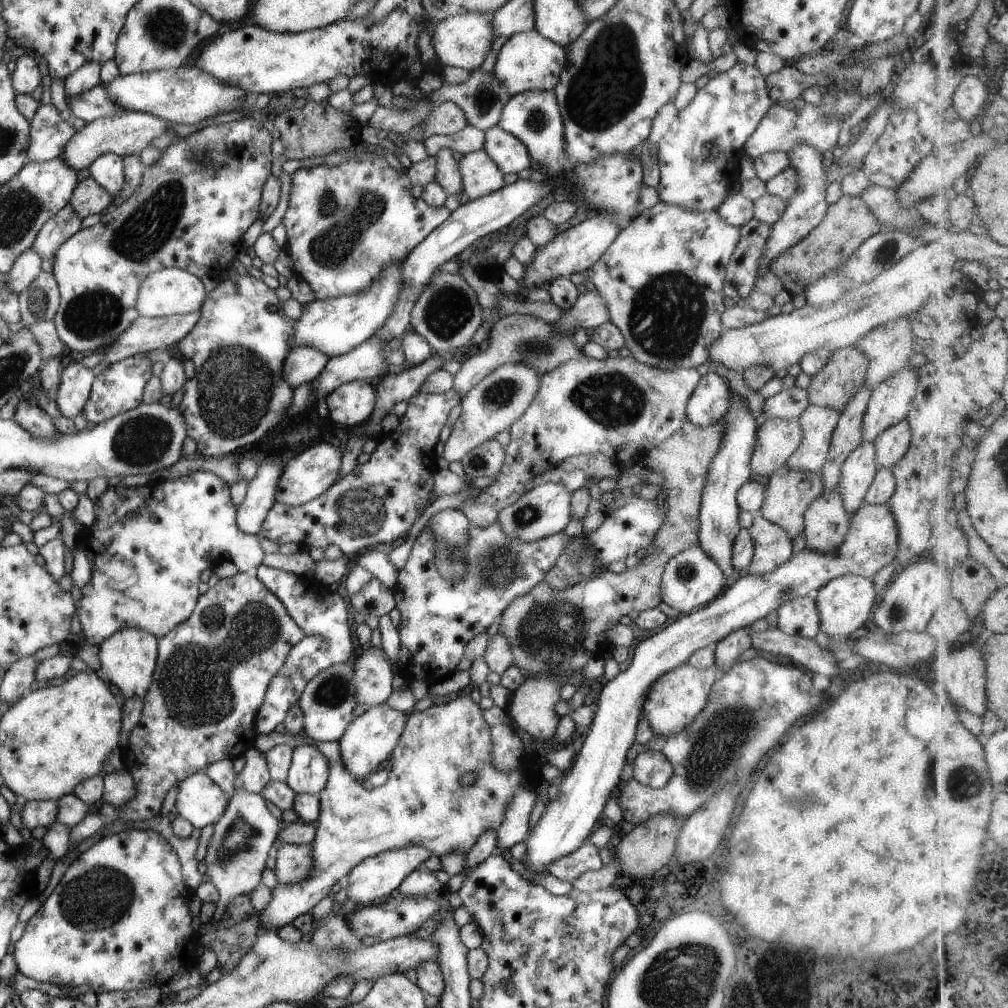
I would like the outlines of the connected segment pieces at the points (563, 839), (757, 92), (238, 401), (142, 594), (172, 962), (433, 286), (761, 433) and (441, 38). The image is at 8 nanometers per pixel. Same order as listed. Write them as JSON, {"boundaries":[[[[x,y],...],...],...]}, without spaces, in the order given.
{"boundaries":[[[[863,503],[851,515],[848,535],[832,554],[820,554],[804,548],[768,574],[752,576],[742,573],[732,586],[726,587],[712,602],[692,610],[664,630],[640,641],[630,666],[624,666],[616,678],[604,684],[598,705],[594,708],[594,720],[586,732],[586,740],[576,758],[573,758],[571,767],[562,775],[558,796],[548,801],[538,823],[525,838],[526,858],[523,864],[526,868],[534,874],[548,874],[550,862],[572,854],[582,846],[584,838],[592,834],[592,828],[608,798],[617,793],[622,770],[629,762],[626,755],[634,744],[638,722],[644,716],[644,702],[652,690],[652,684],[662,674],[686,663],[688,657],[697,650],[717,644],[731,632],[750,627],[786,601],[806,596],[812,591],[817,592],[833,578],[853,574],[872,579],[876,572],[893,562],[897,552],[898,526],[888,504],[874,506]]],[[[737,62],[727,72],[714,74],[714,78],[710,79],[706,86],[697,90],[696,96],[688,106],[678,111],[678,116],[670,124],[670,130],[657,142],[661,179],[656,189],[660,200],[668,204],[684,206],[688,210],[717,210],[730,196],[734,184],[740,182],[740,161],[745,152],[745,142],[766,116],[772,103],[765,76],[757,67]]],[[[232,274],[228,279],[221,280],[218,278],[218,286],[212,291],[207,293],[205,301],[200,308],[200,320],[196,322],[192,330],[176,343],[174,347],[175,353],[183,359],[192,360],[194,362],[194,378],[186,381],[184,384],[184,396],[182,396],[182,402],[178,404],[178,410],[180,414],[184,414],[184,420],[186,420],[186,432],[187,436],[190,436],[192,440],[196,441],[197,450],[202,454],[204,458],[217,458],[220,459],[225,456],[230,456],[231,453],[238,452],[239,449],[244,447],[250,447],[256,445],[260,440],[266,438],[272,430],[278,428],[278,425],[283,425],[284,412],[288,410],[288,406],[292,404],[292,388],[286,382],[284,378],[284,360],[288,356],[292,347],[292,330],[294,330],[293,318],[288,318],[284,312],[282,312],[282,301],[274,289],[268,287],[262,279],[256,279],[252,275],[239,276]]],[[[197,470],[180,476],[178,480],[166,482],[156,480],[150,488],[109,486],[96,502],[91,502],[91,511],[89,529],[81,530],[75,546],[75,549],[84,551],[92,563],[90,582],[75,591],[81,632],[91,645],[100,646],[105,638],[126,627],[144,630],[156,638],[162,638],[174,630],[181,622],[188,620],[196,606],[200,596],[200,574],[206,568],[218,565],[225,553],[230,554],[230,560],[239,572],[255,571],[263,564],[265,553],[260,546],[261,538],[240,532],[236,524],[237,506],[230,496],[230,484],[211,471]]],[[[144,829],[123,830],[121,832],[104,836],[99,842],[90,846],[88,850],[82,852],[76,860],[74,860],[61,880],[58,882],[54,891],[34,916],[28,920],[22,937],[15,942],[13,956],[15,958],[17,968],[30,978],[40,982],[50,982],[50,984],[58,984],[58,986],[66,986],[66,988],[78,988],[78,986],[88,986],[94,994],[99,995],[102,992],[110,992],[114,990],[138,990],[139,988],[148,988],[149,986],[162,986],[164,983],[171,981],[174,974],[184,966],[185,956],[190,952],[190,941],[192,933],[193,917],[188,910],[189,903],[192,900],[193,893],[184,882],[182,874],[181,862],[178,854],[172,844],[168,842],[158,832]]],[[[436,270],[414,303],[411,325],[416,334],[428,341],[434,353],[447,355],[452,348],[464,346],[483,323],[483,312],[477,294],[460,275]]],[[[798,418],[766,419],[757,428],[756,444],[751,458],[753,474],[768,479],[794,454],[803,437]]],[[[472,11],[458,16],[449,16],[442,20],[433,21],[431,42],[434,47],[437,61],[442,66],[454,66],[454,68],[466,68],[470,73],[482,66],[492,42],[498,38],[496,30],[492,30],[493,13],[480,13]]]]}

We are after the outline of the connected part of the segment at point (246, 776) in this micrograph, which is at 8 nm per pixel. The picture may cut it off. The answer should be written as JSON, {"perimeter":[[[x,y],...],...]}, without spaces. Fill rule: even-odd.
{"perimeter":[[[250,748],[245,752],[245,765],[238,773],[238,782],[244,786],[244,790],[261,794],[270,782],[271,776],[266,762],[265,753],[256,748]]]}

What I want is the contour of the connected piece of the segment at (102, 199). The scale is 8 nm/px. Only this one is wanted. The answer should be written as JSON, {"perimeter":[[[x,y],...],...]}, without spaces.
{"perimeter":[[[90,176],[78,182],[70,197],[70,206],[81,219],[90,214],[100,214],[111,207],[113,195]]]}

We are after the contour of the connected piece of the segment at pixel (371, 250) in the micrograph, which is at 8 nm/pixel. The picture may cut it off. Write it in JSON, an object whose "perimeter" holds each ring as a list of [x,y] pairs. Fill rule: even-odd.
{"perimeter":[[[376,151],[364,152],[358,160],[348,160],[338,166],[322,164],[298,169],[291,178],[288,208],[282,220],[287,232],[285,249],[294,262],[294,274],[308,282],[317,299],[368,290],[378,274],[382,274],[392,262],[404,262],[408,254],[451,214],[445,206],[430,206],[422,198],[415,198],[407,170],[391,168]]]}

